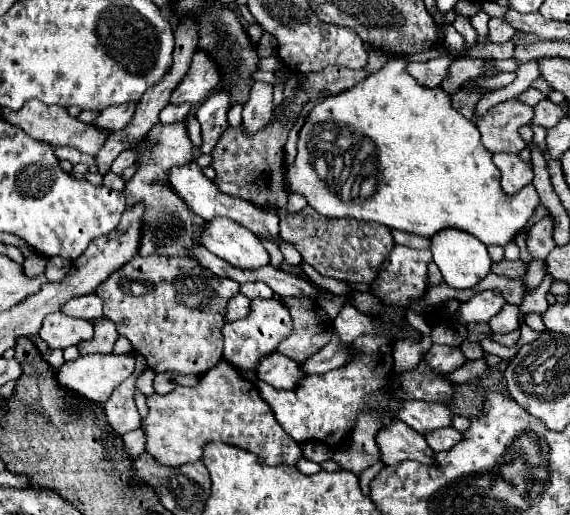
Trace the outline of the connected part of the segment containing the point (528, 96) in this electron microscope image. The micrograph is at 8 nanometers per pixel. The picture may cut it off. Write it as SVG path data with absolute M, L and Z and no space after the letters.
M529 88L529 90L525 90L525 92L521 92L519 96L515 96L513 100L517 100L517 102L523 102L523 104L529 104L529 106L535 106L539 100L543 100L545 98L545 94L543 92L539 92L537 88Z

